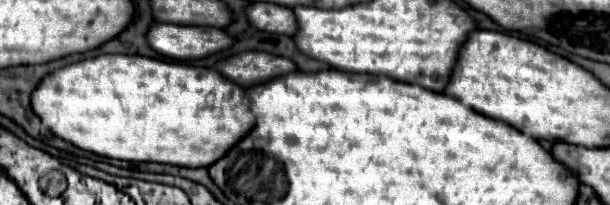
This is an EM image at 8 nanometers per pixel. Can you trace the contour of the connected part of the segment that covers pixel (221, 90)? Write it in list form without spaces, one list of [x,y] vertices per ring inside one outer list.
[[[102,54],[54,70],[30,94],[30,108],[54,136],[86,152],[116,160],[162,162],[188,168],[208,168],[254,124],[250,108],[246,108],[244,88],[218,76],[216,70],[128,54]]]

